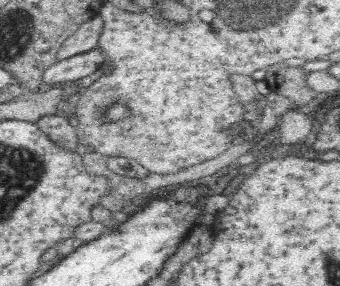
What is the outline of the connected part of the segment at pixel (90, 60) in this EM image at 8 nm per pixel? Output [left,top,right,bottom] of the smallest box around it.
[47,48,104,83]

